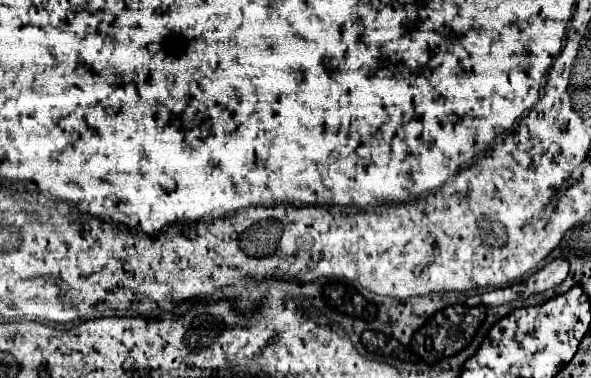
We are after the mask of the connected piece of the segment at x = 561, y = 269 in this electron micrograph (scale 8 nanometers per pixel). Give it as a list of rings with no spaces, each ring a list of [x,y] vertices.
[[[553,259],[543,269],[537,271],[537,289],[535,289],[535,293],[557,287],[567,277],[567,273],[569,273],[569,261],[567,259]]]

